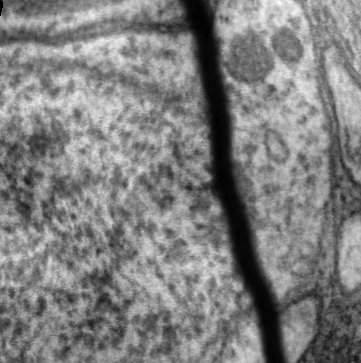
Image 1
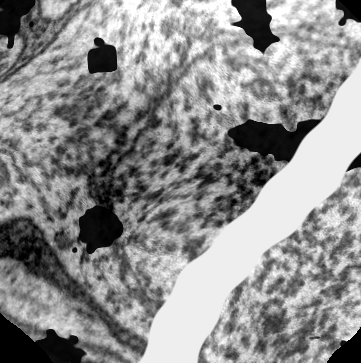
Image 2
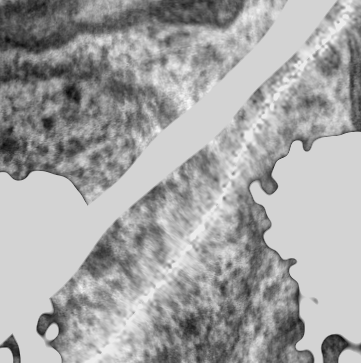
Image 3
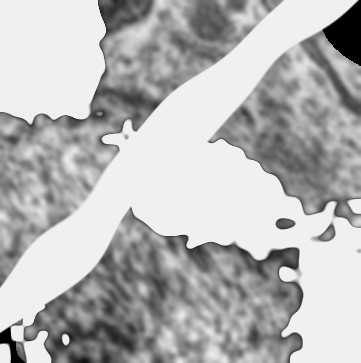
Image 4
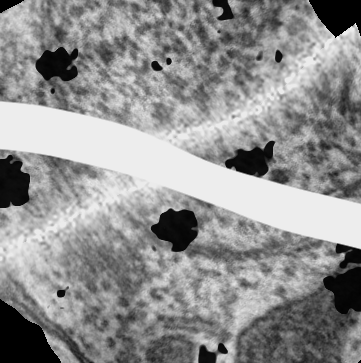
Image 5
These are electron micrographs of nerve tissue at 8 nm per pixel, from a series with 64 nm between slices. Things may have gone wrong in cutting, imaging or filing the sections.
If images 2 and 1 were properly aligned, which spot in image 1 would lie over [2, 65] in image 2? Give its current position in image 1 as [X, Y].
[352, 157]

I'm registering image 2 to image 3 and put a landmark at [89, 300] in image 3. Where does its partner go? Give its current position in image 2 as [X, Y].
[341, 205]

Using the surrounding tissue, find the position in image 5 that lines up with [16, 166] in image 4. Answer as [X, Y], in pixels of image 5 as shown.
[316, 116]

